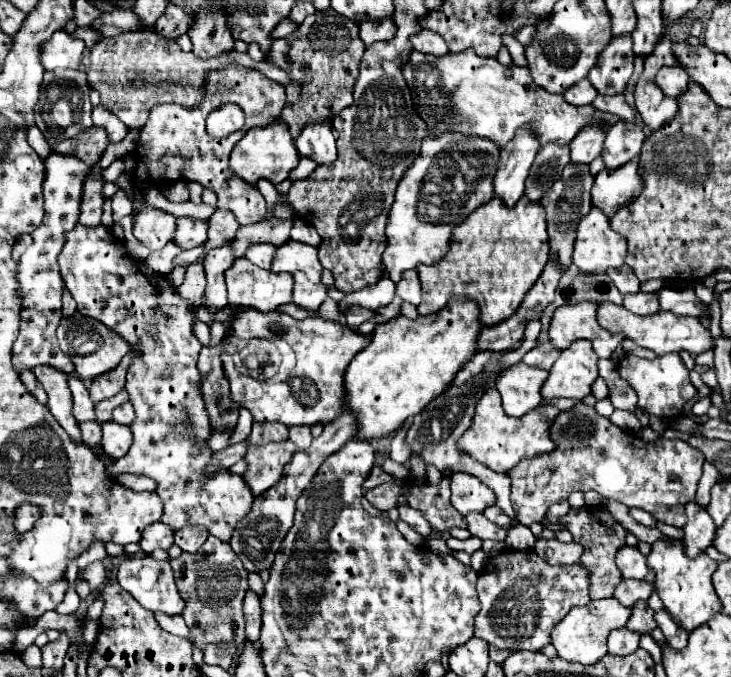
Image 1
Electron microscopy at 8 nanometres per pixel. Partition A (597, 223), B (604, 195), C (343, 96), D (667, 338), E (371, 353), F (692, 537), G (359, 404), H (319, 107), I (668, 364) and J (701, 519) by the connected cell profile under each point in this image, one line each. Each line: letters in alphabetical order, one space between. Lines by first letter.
A
B
C H
D
E G
F J
I

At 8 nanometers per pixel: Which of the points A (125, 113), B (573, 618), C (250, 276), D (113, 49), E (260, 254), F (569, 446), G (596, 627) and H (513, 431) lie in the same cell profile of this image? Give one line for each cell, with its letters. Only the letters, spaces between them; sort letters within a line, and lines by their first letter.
A D
B G
C
E
F
H

